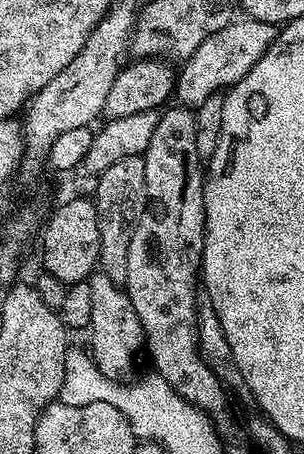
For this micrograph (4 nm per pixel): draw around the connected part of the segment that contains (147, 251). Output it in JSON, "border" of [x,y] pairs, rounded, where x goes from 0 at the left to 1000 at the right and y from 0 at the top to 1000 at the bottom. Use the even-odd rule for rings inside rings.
{"border":[[[553,236],[546,244],[533,249],[523,271],[507,280],[503,295],[490,304],[487,326],[467,335],[470,355],[477,357],[477,392],[470,394],[474,434],[457,460],[457,485],[438,507],[438,524],[424,524],[424,595],[418,597],[411,619],[411,641],[470,720],[477,775],[480,782],[497,782],[497,802],[510,808],[500,813],[507,813],[520,828],[543,833],[543,841],[556,841],[556,850],[569,850],[569,859],[582,859],[582,868],[595,868],[595,877],[609,877],[625,890],[658,899],[664,907],[701,927],[724,963],[747,965],[747,958],[760,952],[760,907],[747,901],[753,863],[750,857],[737,852],[730,839],[707,828],[701,815],[688,815],[688,806],[664,795],[661,780],[651,771],[651,683],[648,659],[641,661],[641,634],[648,643],[648,619],[658,615],[661,584],[668,579],[668,491],[674,489],[668,390],[674,385],[674,361],[648,339],[648,286],[641,284],[638,244],[618,236],[563,236]]]}

